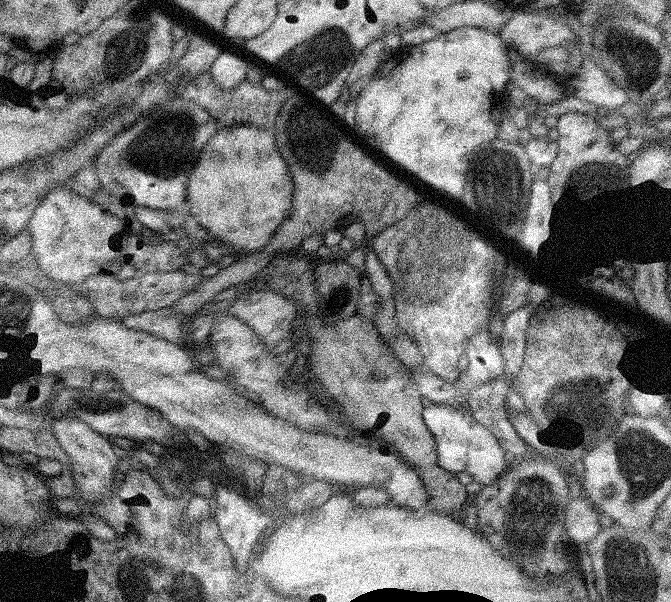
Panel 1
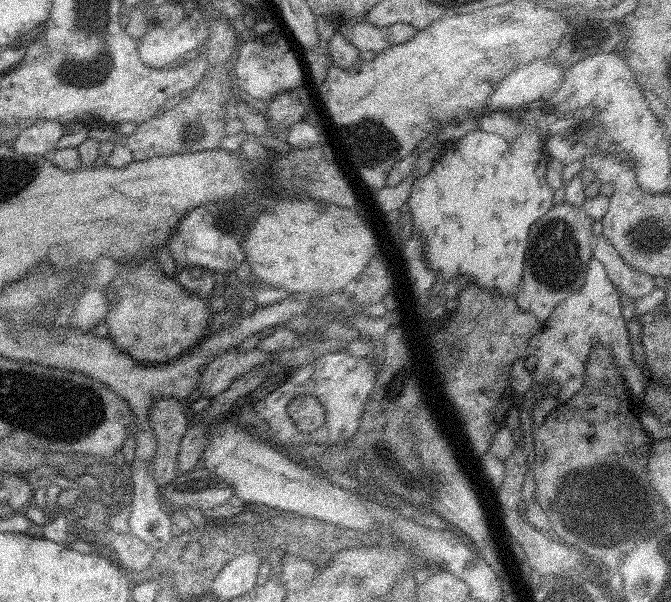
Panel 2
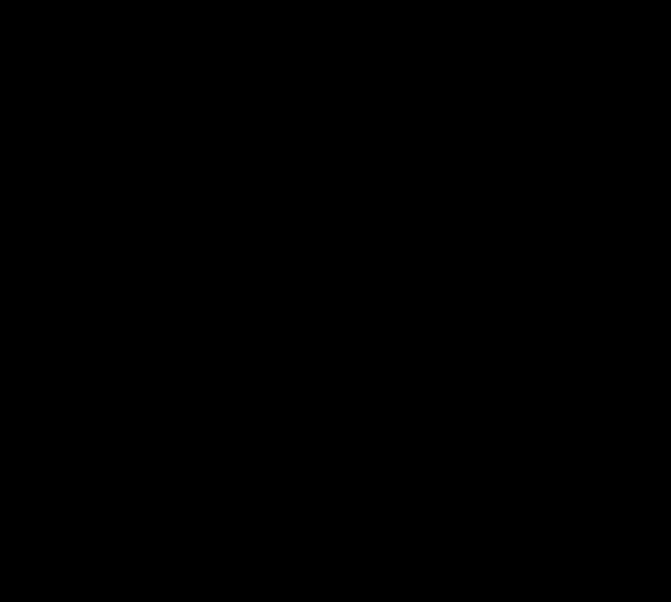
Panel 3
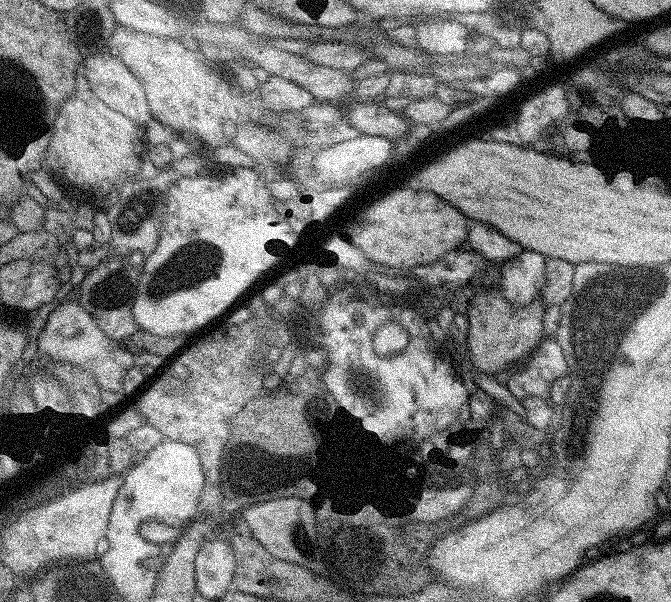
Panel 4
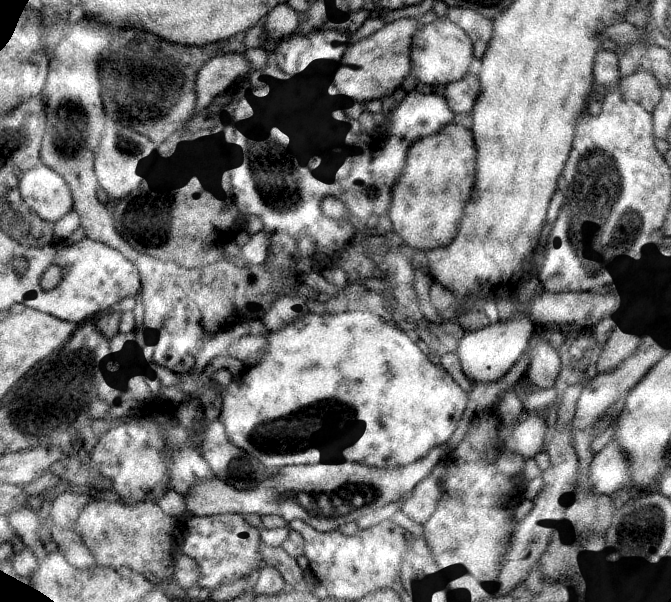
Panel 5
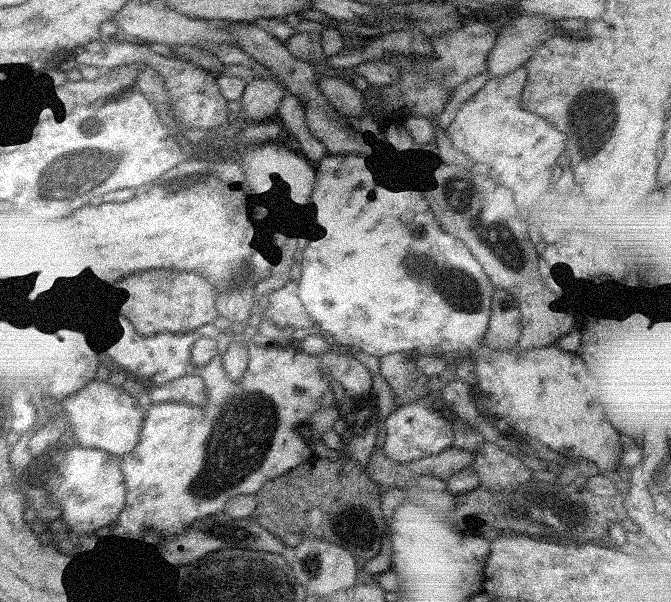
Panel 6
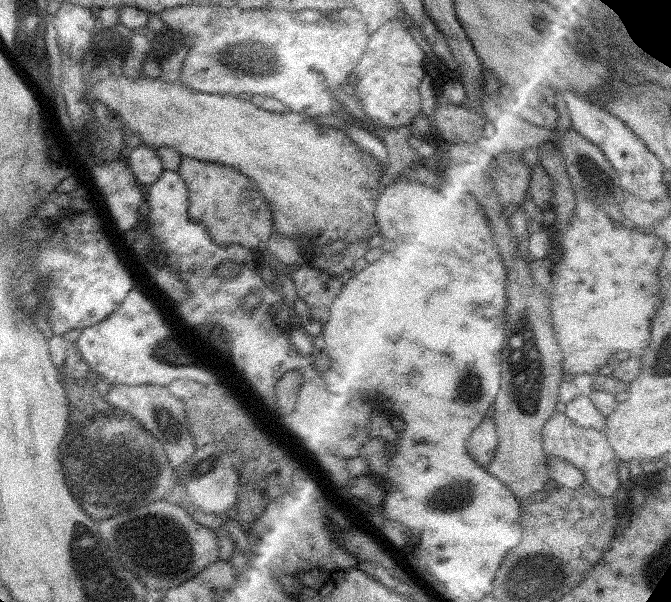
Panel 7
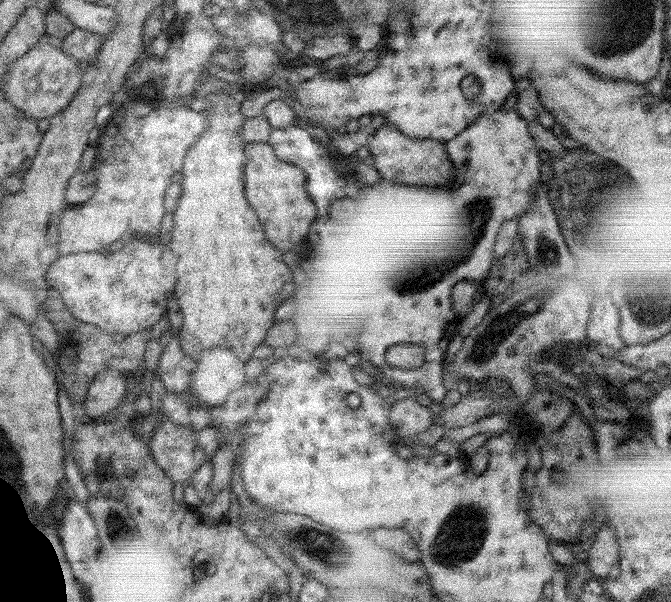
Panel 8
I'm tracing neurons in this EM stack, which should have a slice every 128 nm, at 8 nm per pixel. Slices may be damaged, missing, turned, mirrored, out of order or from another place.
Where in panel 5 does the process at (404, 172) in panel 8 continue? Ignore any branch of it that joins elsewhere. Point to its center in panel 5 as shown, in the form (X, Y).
(378, 64)

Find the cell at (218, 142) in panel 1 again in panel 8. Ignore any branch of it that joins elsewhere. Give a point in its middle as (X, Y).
(278, 191)

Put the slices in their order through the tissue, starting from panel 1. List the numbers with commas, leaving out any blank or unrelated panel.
1, 2, 4, 5, 6, 7, 8

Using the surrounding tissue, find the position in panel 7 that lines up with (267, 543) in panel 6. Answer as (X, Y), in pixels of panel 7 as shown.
(167, 432)

